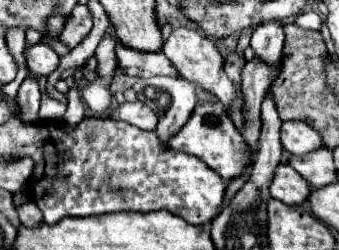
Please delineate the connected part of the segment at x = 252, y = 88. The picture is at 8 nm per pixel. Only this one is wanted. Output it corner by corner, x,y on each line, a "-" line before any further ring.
260,57
246,61
242,67
242,89
244,89
244,105
248,105
248,117
252,117
252,125
244,125
242,133
252,149
258,147
258,133
260,133
260,105
264,95
268,93
272,81
276,79
280,69
272,69

